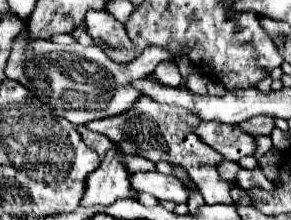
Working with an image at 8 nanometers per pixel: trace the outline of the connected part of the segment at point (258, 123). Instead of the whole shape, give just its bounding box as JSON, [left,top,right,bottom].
[239,116,273,136]

